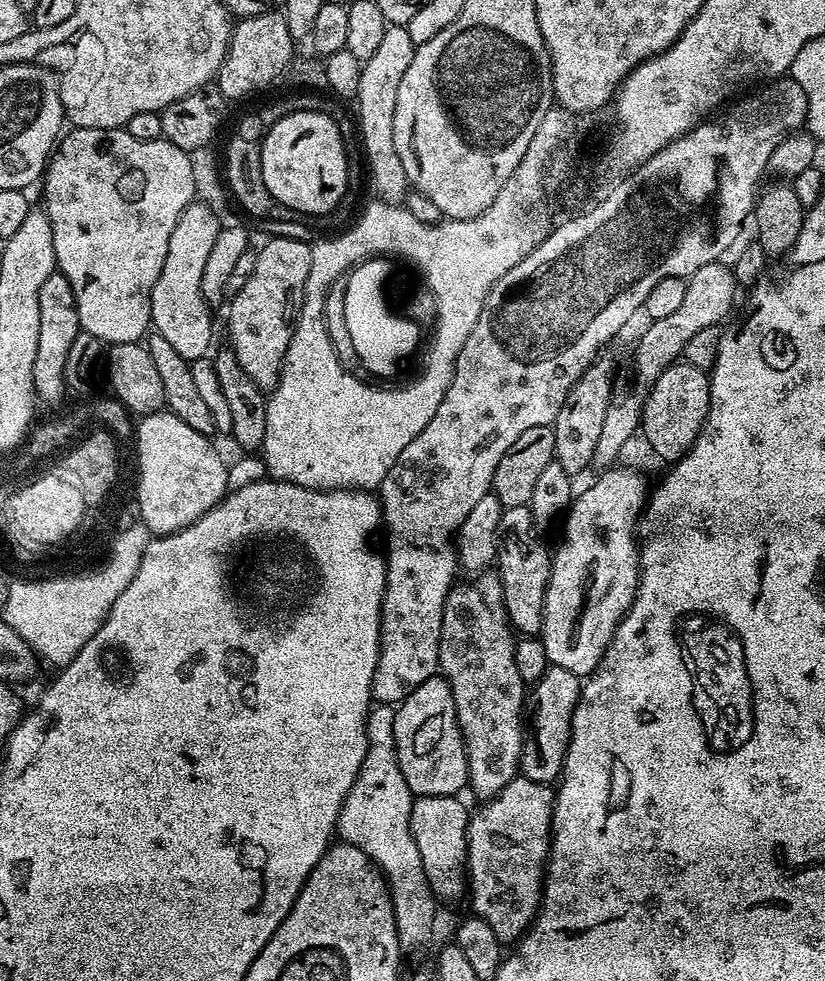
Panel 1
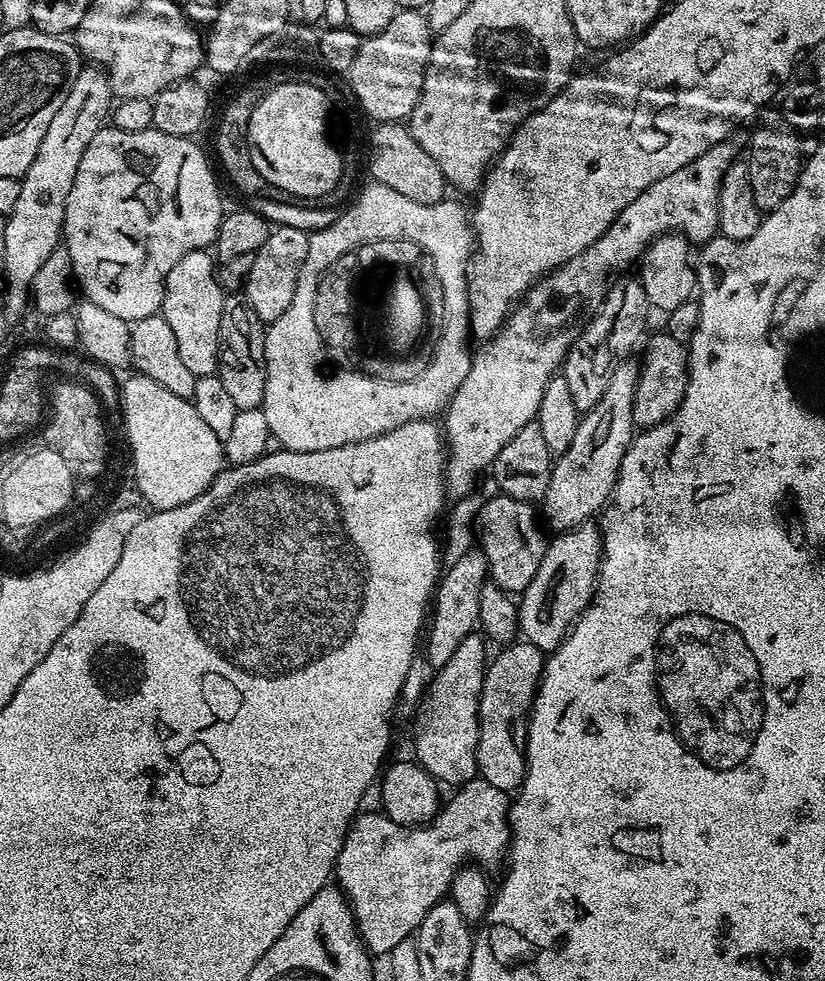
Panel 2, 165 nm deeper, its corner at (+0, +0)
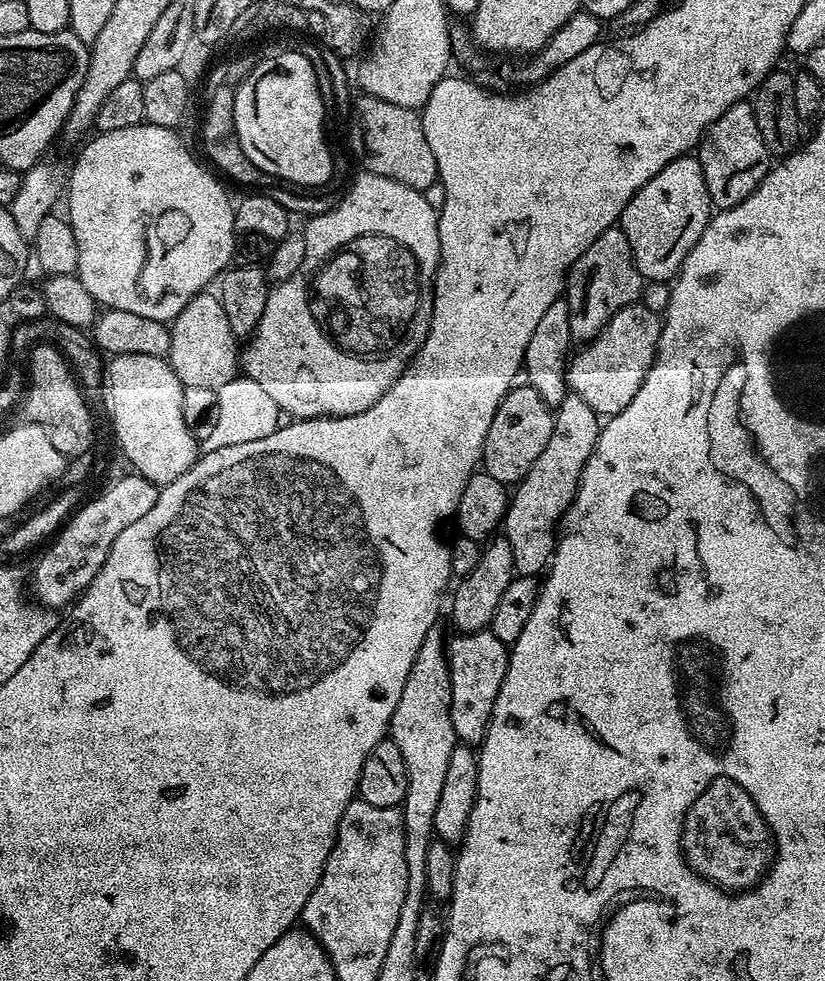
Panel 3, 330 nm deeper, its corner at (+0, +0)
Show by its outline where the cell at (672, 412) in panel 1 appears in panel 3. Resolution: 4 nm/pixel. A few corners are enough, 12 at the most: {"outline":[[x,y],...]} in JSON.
{"outline":[[618,310],[569,359],[569,389],[601,418],[634,402],[661,313]]}

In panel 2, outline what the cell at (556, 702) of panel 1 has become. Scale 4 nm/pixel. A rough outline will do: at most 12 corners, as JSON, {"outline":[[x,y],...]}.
{"outline":[[503,645],[487,661],[478,702],[476,771],[500,764],[528,739],[546,653]]}

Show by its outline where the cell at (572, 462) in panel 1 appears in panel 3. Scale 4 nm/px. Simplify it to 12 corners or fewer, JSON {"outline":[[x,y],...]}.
{"outline":[[617,226],[568,272],[573,341],[595,340],[645,283]]}

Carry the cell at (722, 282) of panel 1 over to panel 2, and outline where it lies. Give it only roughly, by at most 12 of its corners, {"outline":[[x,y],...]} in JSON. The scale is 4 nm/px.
{"outline":[[625,358],[555,457],[542,501],[557,533],[609,503],[634,439],[640,365]]}

